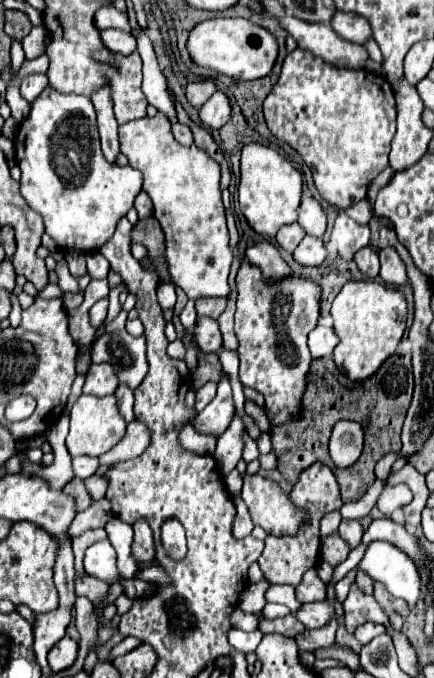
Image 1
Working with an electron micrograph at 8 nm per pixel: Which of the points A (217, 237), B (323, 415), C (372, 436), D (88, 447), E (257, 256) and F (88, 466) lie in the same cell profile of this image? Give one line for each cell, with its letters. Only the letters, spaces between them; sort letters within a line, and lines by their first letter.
A
B C
D
E
F

